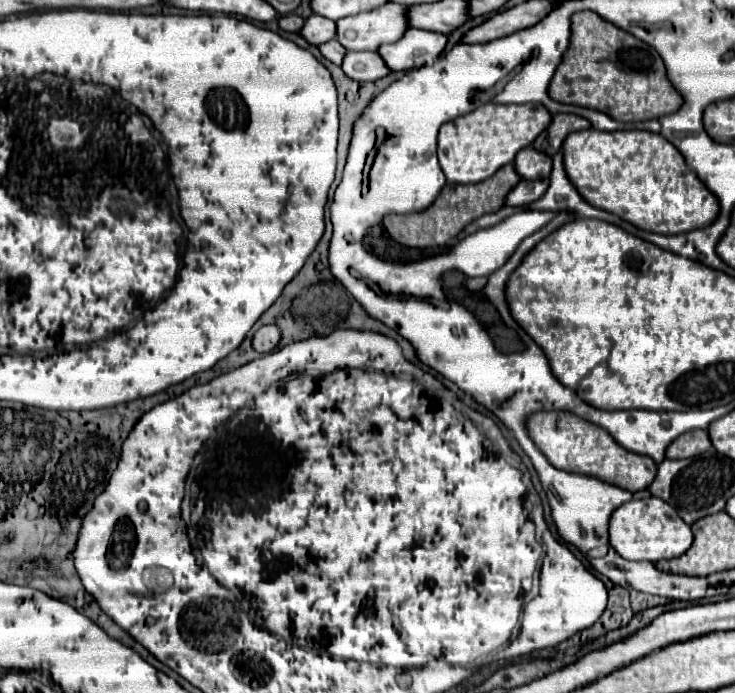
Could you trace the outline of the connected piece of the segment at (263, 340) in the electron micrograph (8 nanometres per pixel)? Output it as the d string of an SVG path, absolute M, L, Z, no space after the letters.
M267 324L267 326L263 326L263 328L259 328L255 332L255 336L253 336L253 350L261 352L261 354L267 354L267 352L277 348L279 340L281 340L281 332L273 324Z

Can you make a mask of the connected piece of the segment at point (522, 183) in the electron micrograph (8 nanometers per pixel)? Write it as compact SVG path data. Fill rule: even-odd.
M541 178L541 180L519 180L519 184L507 194L505 204L507 202L509 202L509 206L531 204L533 200L539 200L545 194L547 186L549 186L547 178Z

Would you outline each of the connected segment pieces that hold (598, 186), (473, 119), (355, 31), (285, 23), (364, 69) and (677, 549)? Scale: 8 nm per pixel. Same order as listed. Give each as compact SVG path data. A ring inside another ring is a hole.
M593 128L571 132L563 140L563 166L577 188L577 192L595 208L617 214L619 218L631 222L637 228L657 232L657 234L681 234L697 228L709 226L717 214L719 204L715 196L705 188L697 174L687 166L681 152L667 142L661 134L647 130L617 130L617 132L599 132Z
M483 104L469 114L445 122L439 130L437 156L447 182L477 184L493 176L501 166L509 164L521 148L529 146L545 130L549 120L551 114L543 104Z
M387 2L381 8L341 18L335 24L337 40L347 50L377 50L381 44L397 42L407 30L405 6Z
M287 14L287 16L279 16L277 24L285 32L299 32L301 24L303 24L303 18L297 16L297 14Z
M347 52L341 68L357 82L379 80L389 74L389 68L385 68L385 62L377 56L377 52Z
M653 496L647 500L631 500L619 506L609 520L609 536L611 546L619 556L623 556L625 560L647 560L647 562L677 558L685 554L685 550L689 550L693 542L691 528L677 516L673 506Z

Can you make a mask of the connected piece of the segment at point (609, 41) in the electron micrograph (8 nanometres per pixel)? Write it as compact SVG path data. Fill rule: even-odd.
M591 10L571 16L569 48L549 84L555 102L599 110L617 122L659 118L681 108L683 98L665 76L659 54L633 34L609 24Z

